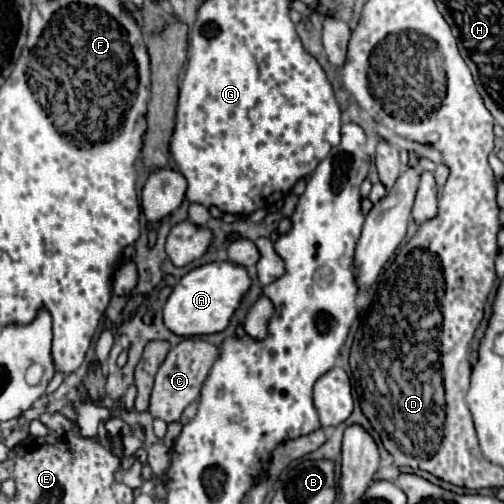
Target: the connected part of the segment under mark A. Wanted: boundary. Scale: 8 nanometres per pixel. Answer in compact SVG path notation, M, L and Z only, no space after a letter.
M226 260L226 262L210 262L204 266L198 266L194 270L190 270L172 290L168 302L164 304L164 324L178 336L206 336L206 334L216 334L228 328L232 314L236 312L236 308L240 306L244 294L250 290L252 286L252 278L248 274L248 270L244 266L236 266L234 262Z

